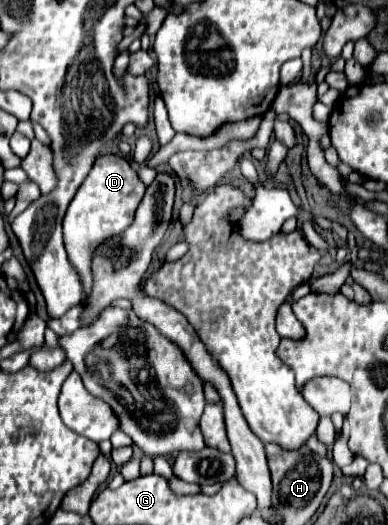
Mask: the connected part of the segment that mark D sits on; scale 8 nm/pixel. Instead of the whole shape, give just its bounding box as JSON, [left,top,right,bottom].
[64,154,144,294]

